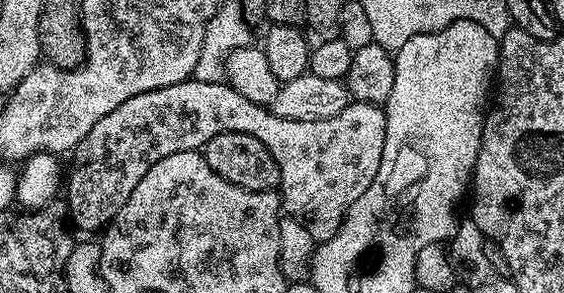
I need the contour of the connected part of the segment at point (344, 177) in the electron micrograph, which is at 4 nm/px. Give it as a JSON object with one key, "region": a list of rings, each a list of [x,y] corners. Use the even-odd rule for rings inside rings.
{"region":[[[194,77],[182,81],[178,85],[166,85],[162,89],[138,93],[138,97],[130,97],[130,101],[122,101],[122,105],[118,105],[118,109],[114,109],[114,113],[106,113],[106,117],[102,117],[102,121],[98,121],[98,125],[94,125],[94,129],[90,129],[90,133],[86,133],[86,137],[82,137],[82,141],[71,152],[72,172],[69,175],[67,172],[66,175],[66,191],[68,187],[66,202],[69,220],[75,226],[77,223],[84,231],[97,230],[96,232],[99,232],[107,227],[108,222],[118,213],[118,209],[122,209],[122,205],[126,205],[130,193],[134,193],[134,185],[138,185],[138,181],[142,181],[142,177],[146,177],[148,170],[158,161],[162,161],[162,157],[170,157],[170,153],[200,151],[204,144],[210,141],[210,137],[218,137],[218,133],[250,133],[254,137],[258,137],[258,141],[262,141],[262,145],[266,145],[266,149],[270,149],[270,153],[280,170],[278,194],[282,200],[283,210],[291,218],[297,219],[302,225],[306,225],[306,233],[310,233],[310,237],[319,245],[340,232],[340,226],[350,209],[350,205],[354,205],[354,201],[358,201],[358,197],[362,197],[362,193],[366,193],[366,189],[370,189],[370,181],[374,181],[374,177],[378,177],[378,165],[382,165],[382,145],[386,145],[386,113],[381,104],[352,101],[349,102],[346,109],[342,109],[342,113],[338,113],[326,121],[290,121],[286,117],[278,117],[267,106],[249,101],[247,97],[242,97],[242,93],[238,93],[238,89],[234,89],[226,81],[207,83],[206,81],[198,81]]]}

